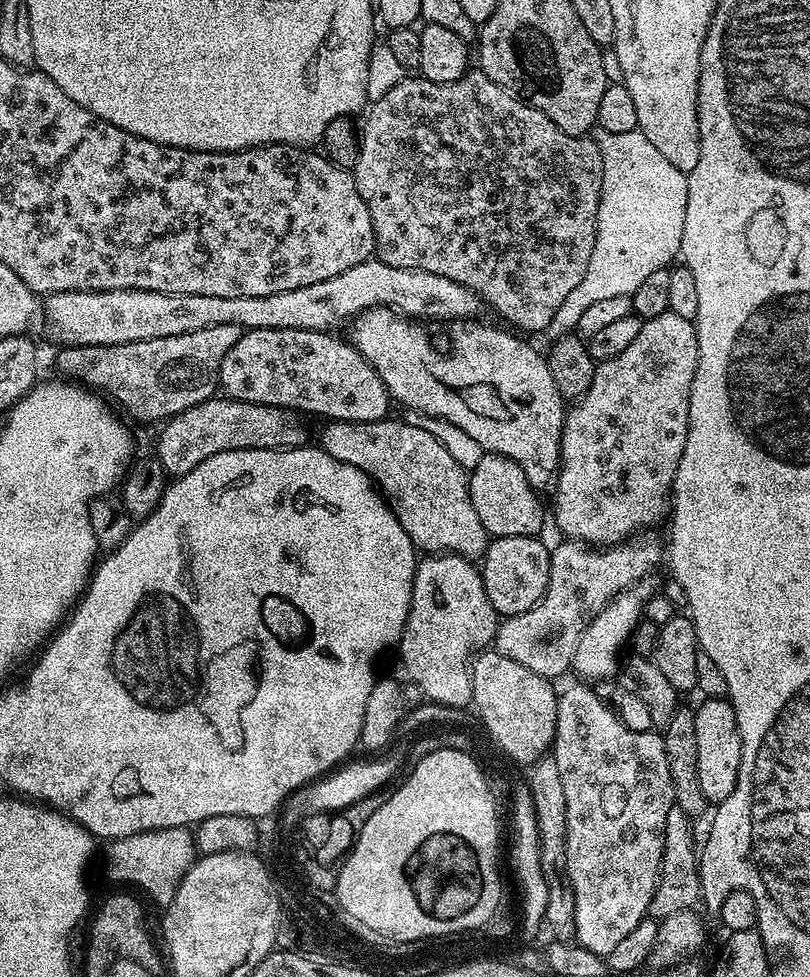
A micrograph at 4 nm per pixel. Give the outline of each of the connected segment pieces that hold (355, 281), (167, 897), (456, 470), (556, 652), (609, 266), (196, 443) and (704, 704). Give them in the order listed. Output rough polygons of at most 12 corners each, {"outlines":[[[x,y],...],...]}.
{"outlines":[[[373,258],[262,298],[53,292],[64,346],[206,326],[335,333],[371,308],[459,322],[466,286]],[[188,828],[113,840],[108,876],[172,903],[198,859]],[[402,418],[333,420],[358,466],[424,554],[475,561],[490,537],[469,473]],[[565,539],[548,589],[499,621],[495,651],[557,678],[608,601],[662,560],[619,546]],[[639,130],[597,131],[594,252],[547,328],[579,329],[680,256],[688,177]],[[213,398],[163,425],[169,477],[226,450],[299,448],[287,408]],[[732,701],[695,705],[698,786],[721,804],[738,782],[742,738]]]}

